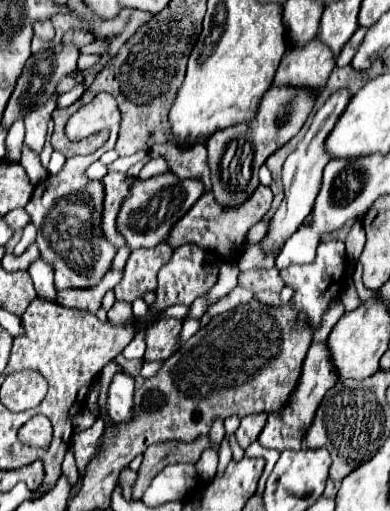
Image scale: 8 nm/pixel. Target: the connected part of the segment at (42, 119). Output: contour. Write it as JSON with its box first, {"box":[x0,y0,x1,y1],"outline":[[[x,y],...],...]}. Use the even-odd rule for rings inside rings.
{"box":[24,93,58,153],"outline":[[[58,93],[54,97],[50,97],[50,101],[46,101],[44,105],[32,109],[32,113],[28,113],[28,117],[26,117],[26,139],[24,139],[24,143],[38,153],[44,147],[46,127],[48,127],[48,121],[52,117],[52,111],[56,109],[56,99],[58,99]]]}

